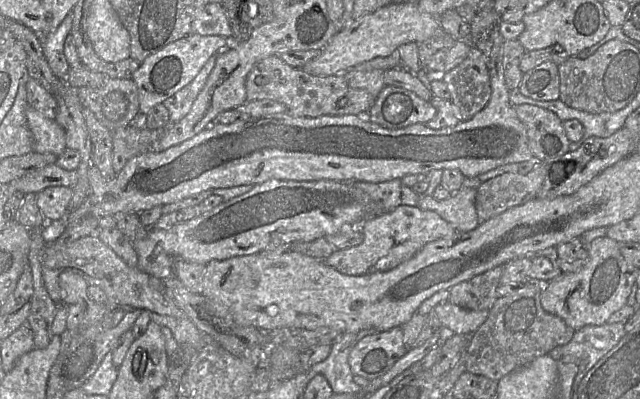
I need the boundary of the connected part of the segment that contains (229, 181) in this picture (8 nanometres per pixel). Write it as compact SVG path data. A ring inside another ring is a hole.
M500 34L494 40L494 42L493 42L491 53L490 53L489 59L488 59L488 68L489 68L489 72L490 72L491 88L492 88L491 98L490 98L489 102L487 103L487 105L481 111L479 111L478 113L476 113L469 120L461 120L459 123L457 123L454 126L444 127L444 128L440 128L440 129L432 129L432 128L429 128L426 124L422 124L422 123L416 123L416 124L413 124L413 125L410 125L410 126L407 126L407 127L404 127L404 128L400 128L400 129L390 129L390 128L386 128L386 127L380 126L380 125L378 125L378 124L376 124L374 122L369 121L364 115L349 114L349 115L322 115L322 116L318 116L318 117L303 117L303 116L299 117L299 116L294 116L294 115L290 114L288 112L277 113L277 114L273 114L273 115L269 115L269 116L264 116L264 117L258 117L258 118L252 118L251 116L248 116L248 115L241 115L240 119L236 120L233 123L229 123L229 124L212 123L212 125L210 125L206 129L202 130L201 132L199 132L198 134L196 134L192 138L190 138L190 139L188 139L188 140L186 140L186 141L184 141L184 142L182 142L182 143L180 143L178 145L172 146L172 147L170 147L170 148L168 148L168 149L166 149L164 151L160 151L160 152L146 152L146 153L143 153L143 154L140 154L140 155L137 155L137 156L131 158L126 163L126 165L122 168L122 170L120 170L112 180L107 180L106 178L104 178L102 176L102 174L100 173L99 169L96 168L93 164L91 164L91 158L90 158L90 167L89 167L89 171L88 171L88 180L89 180L89 185L90 185L90 194L89 194L89 196L84 200L84 202L80 205L79 208L77 208L77 209L75 209L73 211L68 212L67 215L66 215L66 217L65 217L65 219L46 221L45 224L43 225L43 227L40 228L39 234L41 235L42 239L44 240L44 242L46 244L51 244L52 242L54 242L62 234L62 232L64 231L64 229L65 229L65 227L66 227L67 224L69 224L70 222L79 221L79 220L81 220L82 218L84 218L84 217L86 217L88 215L93 215L93 216L95 216L97 218L101 218L101 217L103 217L104 215L107 215L107 214L110 214L110 215L113 216L116 212L136 213L136 214L138 214L138 213L140 213L140 212L142 212L144 210L151 209L151 208L153 208L155 206L163 206L164 204L168 204L168 203L171 203L171 202L175 202L175 201L178 201L178 200L181 200L181 199L193 196L193 195L198 194L200 192L203 192L205 190L215 189L215 188L228 188L228 187L239 186L239 185L255 185L255 184L263 183L263 182L265 182L265 181L267 181L269 179L297 180L297 181L313 181L313 180L328 179L328 180L334 180L334 181L340 181L340 182L369 182L369 183L379 183L379 182L385 182L385 181L390 181L390 180L394 180L394 179L401 179L401 178L405 177L406 175L410 175L410 174L425 174L425 175L427 175L430 171L437 170L437 169L441 169L441 170L444 170L444 169L456 169L456 170L461 171L462 174L465 177L473 178L473 177L478 177L479 175L481 175L481 174L483 174L483 173L485 173L485 172L487 172L489 170L495 169L498 166L501 166L501 165L504 165L504 164L520 163L520 162L524 162L524 161L530 160L533 157L533 154L532 154L532 152L529 149L527 131L526 131L525 126L519 120L519 118L517 116L517 113L515 111L515 106L513 106L511 104L511 102L510 102L510 98L509 98L510 89L507 87L506 82L505 82L505 78L504 78L503 47L502 47L503 46L503 41L504 41L504 39L502 38L502 36Z

